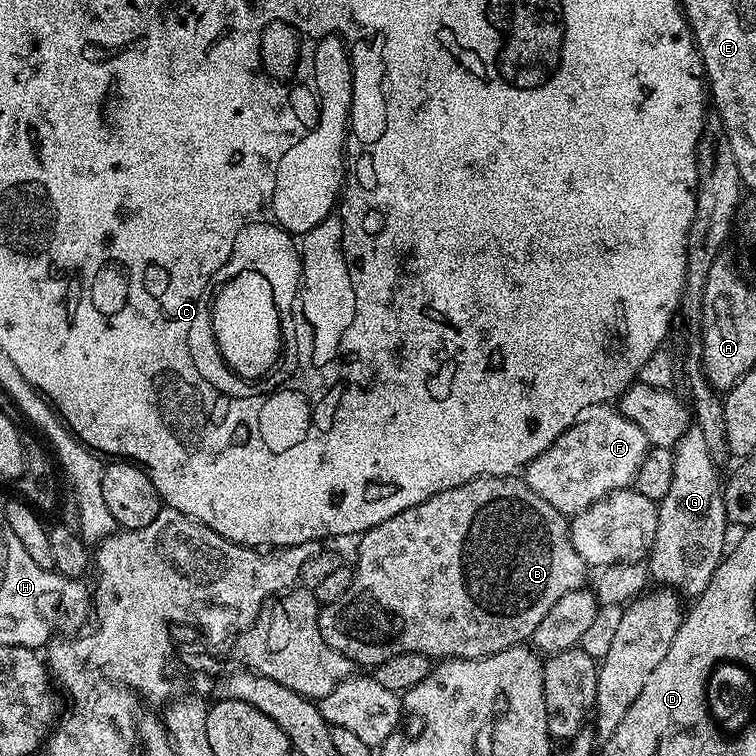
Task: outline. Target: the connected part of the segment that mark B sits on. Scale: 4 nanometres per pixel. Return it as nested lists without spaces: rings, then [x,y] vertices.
[[[519,475],[510,476],[479,476],[462,486],[454,486],[450,490],[442,490],[426,502],[418,502],[418,506],[410,506],[394,518],[386,518],[378,526],[374,526],[370,534],[363,537],[360,544],[360,572],[353,575],[352,584],[334,602],[323,605],[320,609],[318,626],[326,646],[338,650],[353,665],[364,670],[375,669],[377,664],[384,664],[390,658],[400,656],[404,652],[419,652],[429,658],[455,658],[458,660],[480,660],[495,652],[506,650],[515,644],[523,644],[535,634],[535,628],[542,622],[550,608],[564,594],[576,592],[585,587],[584,571],[586,565],[583,558],[574,550],[569,521],[564,513],[554,510],[546,498],[538,498],[534,490]]]

